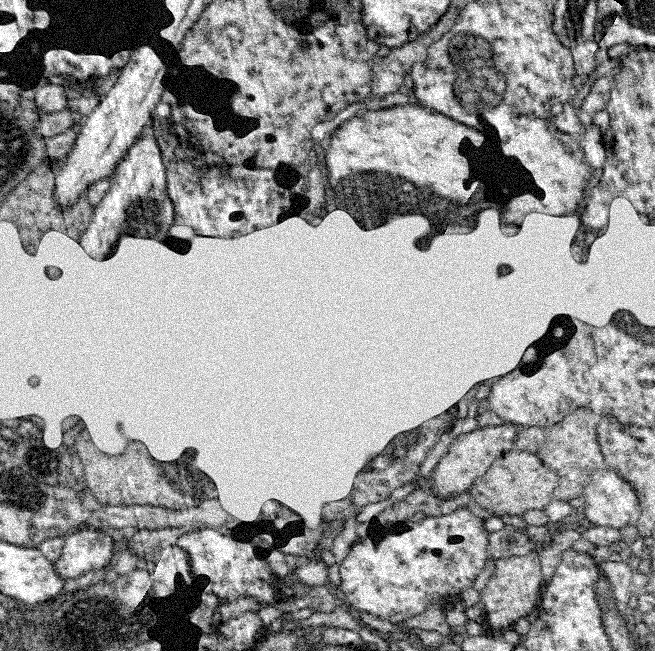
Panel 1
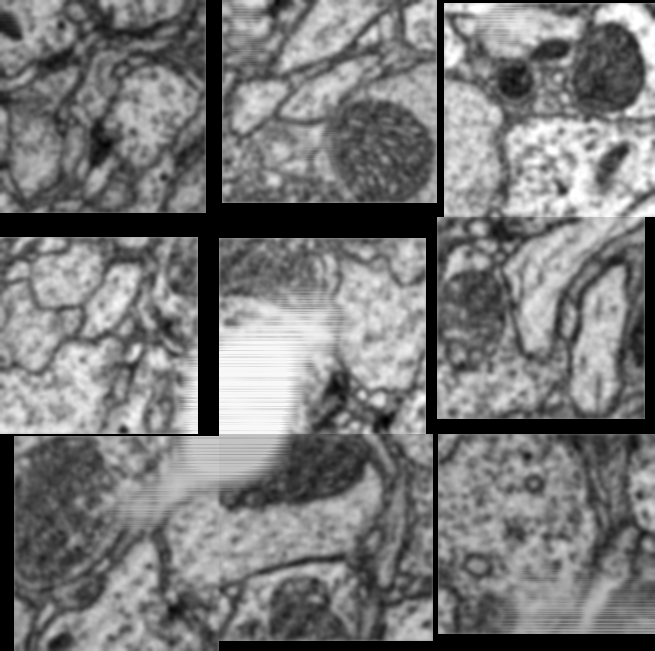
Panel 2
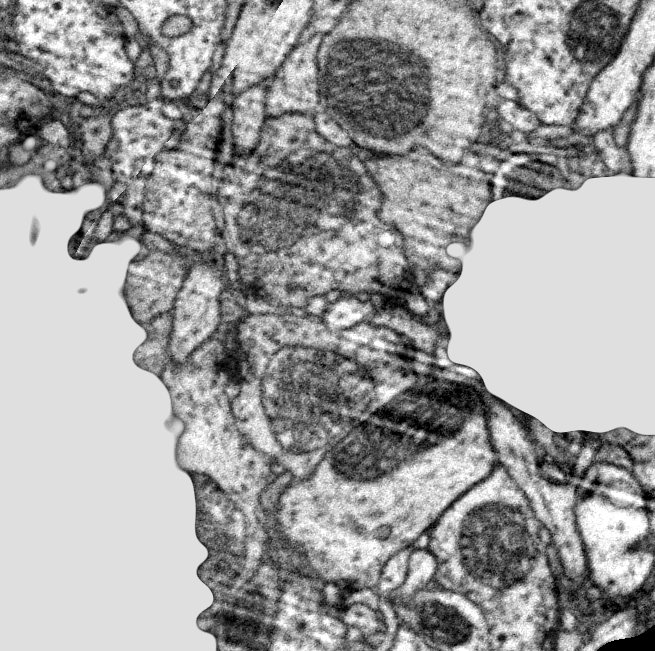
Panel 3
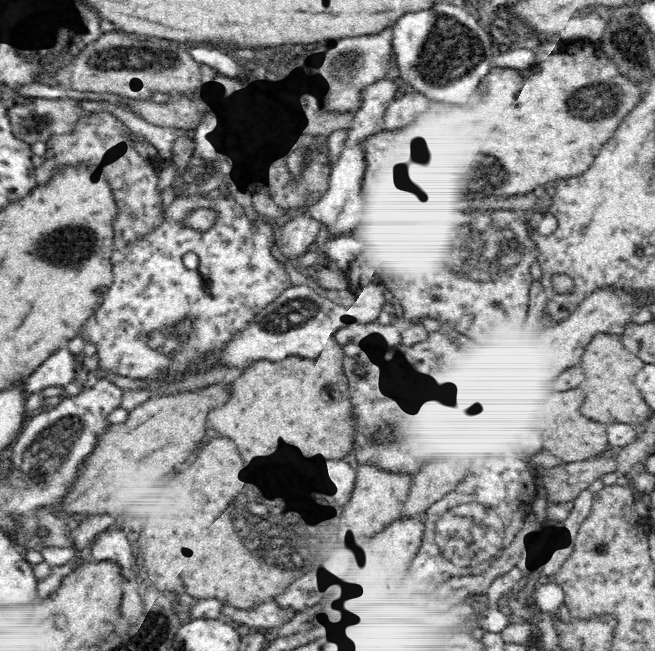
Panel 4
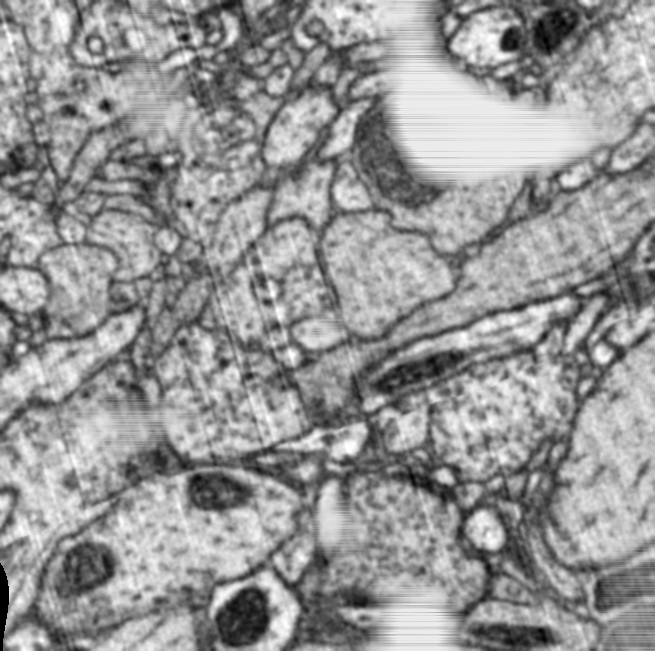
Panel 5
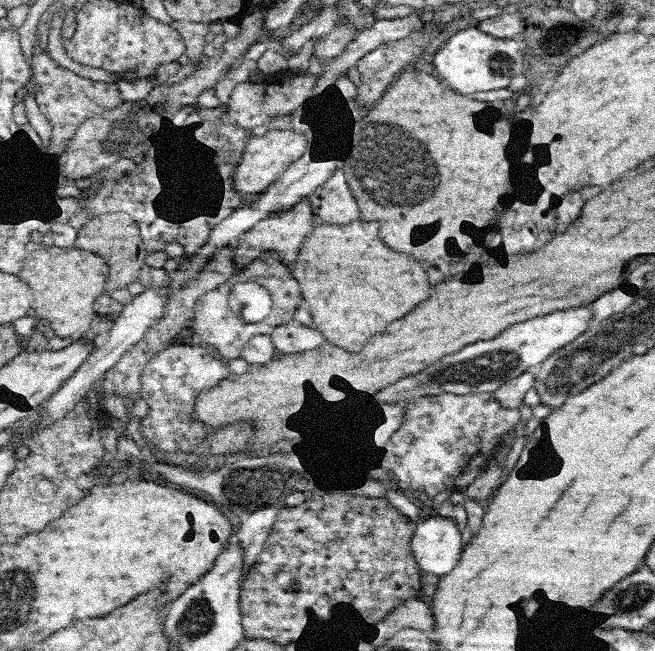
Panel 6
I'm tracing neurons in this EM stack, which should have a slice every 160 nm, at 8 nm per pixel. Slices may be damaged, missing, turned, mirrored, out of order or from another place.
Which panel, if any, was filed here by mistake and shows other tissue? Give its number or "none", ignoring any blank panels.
none

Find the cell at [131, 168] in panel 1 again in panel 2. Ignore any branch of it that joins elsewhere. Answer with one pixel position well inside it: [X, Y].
[538, 275]

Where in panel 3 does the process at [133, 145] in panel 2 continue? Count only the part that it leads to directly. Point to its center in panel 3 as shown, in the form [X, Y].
[142, 131]

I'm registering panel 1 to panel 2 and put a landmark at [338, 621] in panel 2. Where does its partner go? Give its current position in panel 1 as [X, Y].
[446, 61]

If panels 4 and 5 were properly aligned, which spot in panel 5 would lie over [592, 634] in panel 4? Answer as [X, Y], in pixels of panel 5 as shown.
[106, 36]

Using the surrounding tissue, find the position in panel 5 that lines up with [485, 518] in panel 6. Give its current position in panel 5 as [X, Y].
[535, 482]

